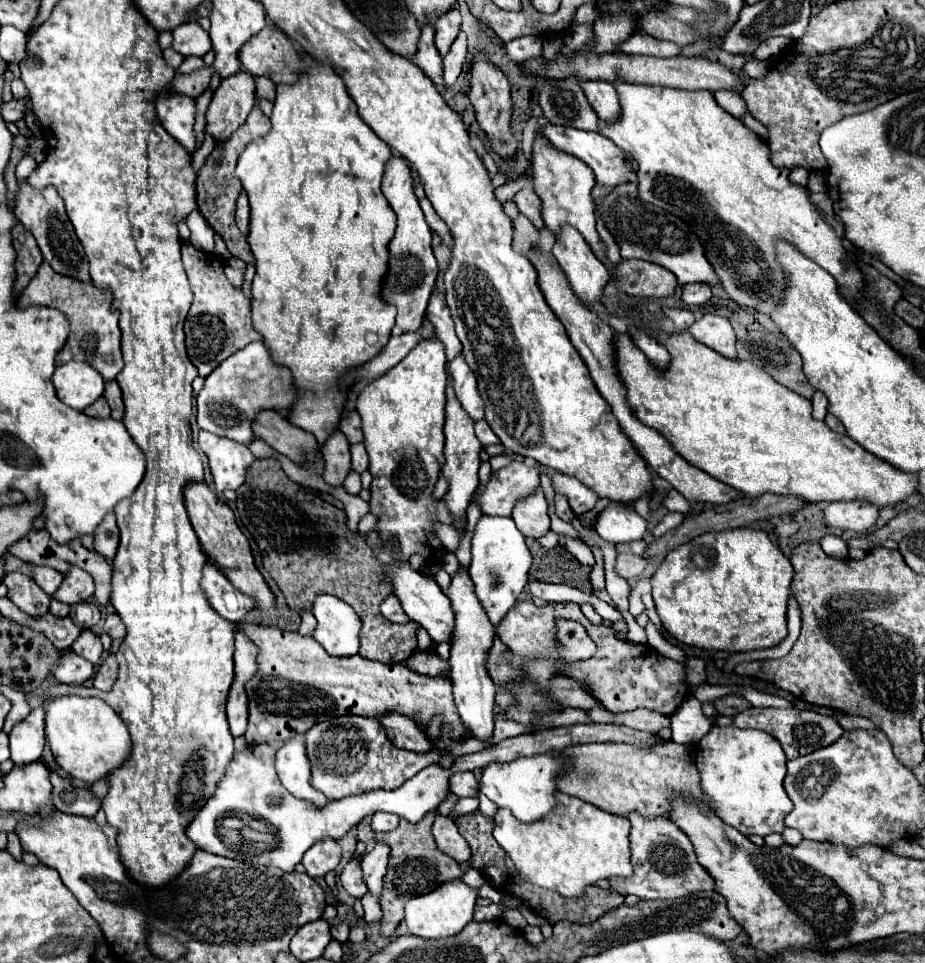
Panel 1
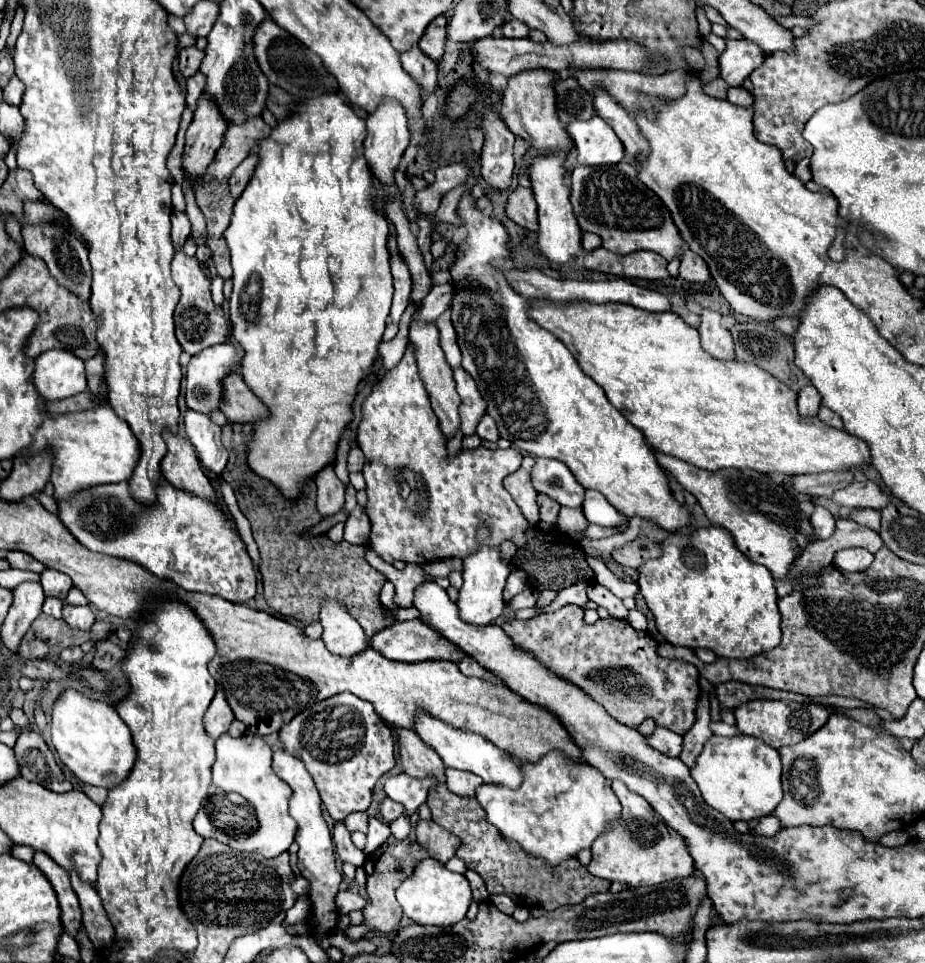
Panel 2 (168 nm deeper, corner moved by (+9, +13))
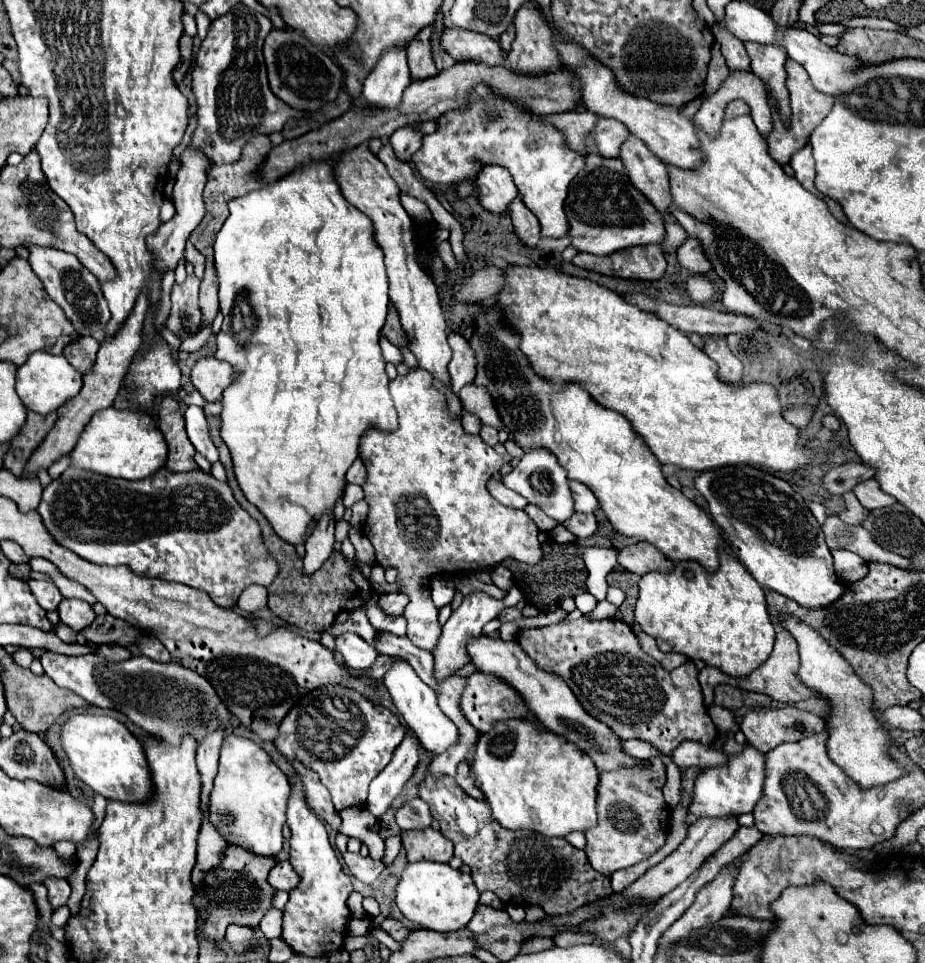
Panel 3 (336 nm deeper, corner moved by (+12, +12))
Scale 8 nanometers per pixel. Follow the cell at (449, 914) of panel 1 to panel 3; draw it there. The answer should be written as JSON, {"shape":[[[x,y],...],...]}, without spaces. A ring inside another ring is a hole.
{"shape":[[[432,861],[408,863],[396,887],[396,905],[402,911],[402,915],[424,929],[440,933],[450,933],[466,927],[478,907],[478,897],[480,891],[476,889],[470,875],[452,869],[444,863]]]}

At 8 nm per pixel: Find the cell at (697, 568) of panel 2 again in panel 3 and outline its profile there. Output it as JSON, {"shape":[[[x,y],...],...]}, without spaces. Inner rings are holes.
{"shape":[[[720,549],[718,557],[720,567],[716,573],[706,571],[696,561],[678,561],[668,573],[650,571],[642,575],[634,615],[662,651],[684,653],[728,675],[744,677],[770,657],[774,629],[760,583],[730,553]]]}

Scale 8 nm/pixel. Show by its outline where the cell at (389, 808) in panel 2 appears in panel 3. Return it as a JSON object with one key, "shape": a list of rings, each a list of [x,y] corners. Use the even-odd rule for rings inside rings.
{"shape":[[[410,799],[400,809],[396,809],[396,823],[402,831],[424,829],[432,823],[432,815],[422,799]]]}

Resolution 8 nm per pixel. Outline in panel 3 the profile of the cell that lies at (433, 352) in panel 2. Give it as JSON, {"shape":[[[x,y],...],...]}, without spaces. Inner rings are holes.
{"shape":[[[360,145],[352,151],[346,151],[340,155],[338,165],[334,169],[334,177],[342,189],[342,195],[358,207],[364,215],[368,215],[376,229],[376,241],[386,253],[386,271],[390,281],[390,301],[398,311],[400,323],[404,327],[404,333],[408,337],[408,349],[418,359],[418,367],[426,369],[436,381],[444,385],[446,391],[450,391],[450,377],[448,377],[448,361],[452,357],[452,351],[448,347],[446,335],[448,325],[440,307],[438,289],[432,281],[432,277],[418,265],[416,261],[416,249],[414,249],[414,227],[400,205],[400,187],[396,181],[388,175],[386,165],[370,153],[366,145]]]}

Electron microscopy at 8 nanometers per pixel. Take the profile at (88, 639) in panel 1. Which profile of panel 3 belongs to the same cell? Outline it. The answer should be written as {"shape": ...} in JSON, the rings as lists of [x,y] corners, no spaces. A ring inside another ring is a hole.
{"shape":[[[62,599],[58,613],[60,613],[60,623],[68,625],[74,631],[82,631],[96,617],[90,603],[80,601],[80,599]]]}

